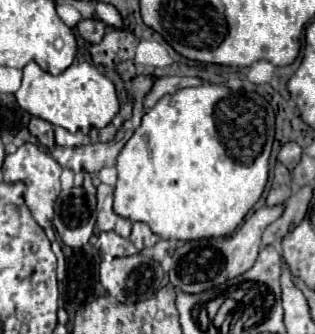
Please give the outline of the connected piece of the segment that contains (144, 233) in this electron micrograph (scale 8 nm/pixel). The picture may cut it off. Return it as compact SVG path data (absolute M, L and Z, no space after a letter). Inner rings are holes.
M134 222L134 224L132 224L130 240L132 240L132 244L134 244L136 248L144 250L146 242L148 242L148 240L154 240L154 234L152 234L152 230L148 228L148 224L144 224L144 222Z

